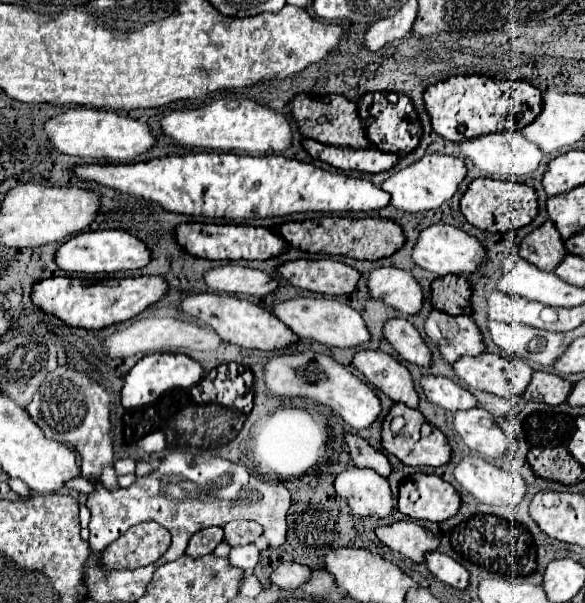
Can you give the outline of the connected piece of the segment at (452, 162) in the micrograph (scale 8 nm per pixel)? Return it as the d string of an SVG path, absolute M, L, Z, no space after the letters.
M428 154L418 162L392 174L388 180L380 184L380 188L392 196L390 204L394 208L404 212L422 212L422 210L438 208L440 204L450 200L464 176L466 176L466 164L460 158L446 154Z

